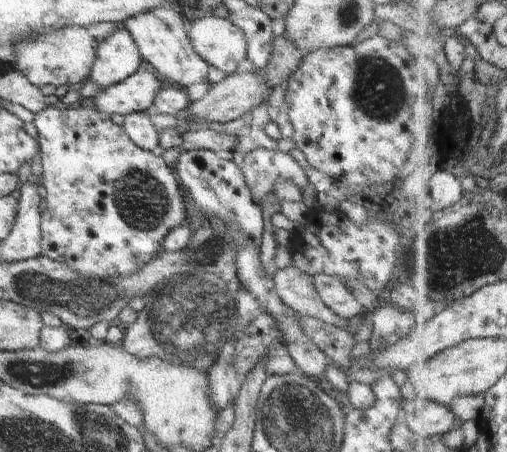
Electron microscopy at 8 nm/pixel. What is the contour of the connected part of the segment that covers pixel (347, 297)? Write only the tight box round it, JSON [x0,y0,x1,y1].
[312,273,365,320]

